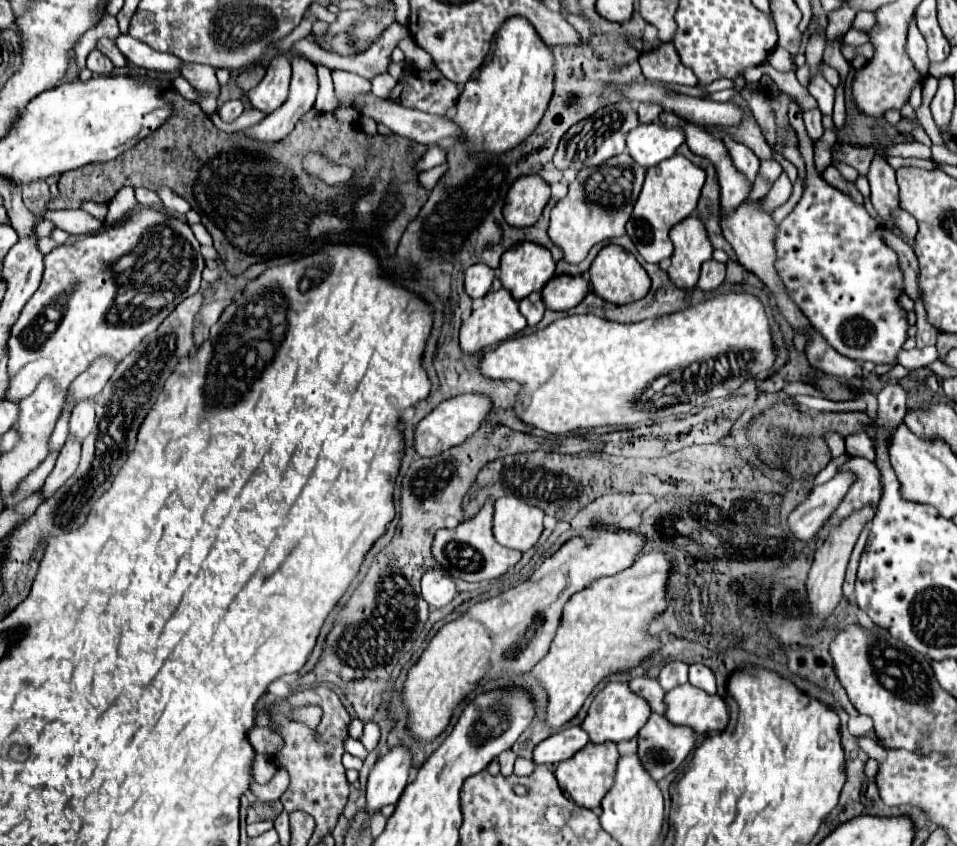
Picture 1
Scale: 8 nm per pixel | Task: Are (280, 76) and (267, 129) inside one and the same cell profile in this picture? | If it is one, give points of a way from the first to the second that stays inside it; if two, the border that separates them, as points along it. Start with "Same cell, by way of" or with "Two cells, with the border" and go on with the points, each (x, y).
Two cells, with the border (268, 115), (280, 108), (286, 101), (286, 98), (288, 98), (291, 82), (290, 58)

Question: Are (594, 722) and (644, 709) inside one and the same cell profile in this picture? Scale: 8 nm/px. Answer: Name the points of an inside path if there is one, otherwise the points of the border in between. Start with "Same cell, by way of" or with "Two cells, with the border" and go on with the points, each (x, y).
Same cell, by way of (594, 724), (612, 734)

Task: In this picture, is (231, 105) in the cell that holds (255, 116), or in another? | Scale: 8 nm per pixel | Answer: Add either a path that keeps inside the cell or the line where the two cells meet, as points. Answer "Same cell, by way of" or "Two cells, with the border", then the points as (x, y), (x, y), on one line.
Two cells, with the border (218, 113), (222, 122), (232, 123), (245, 111)

